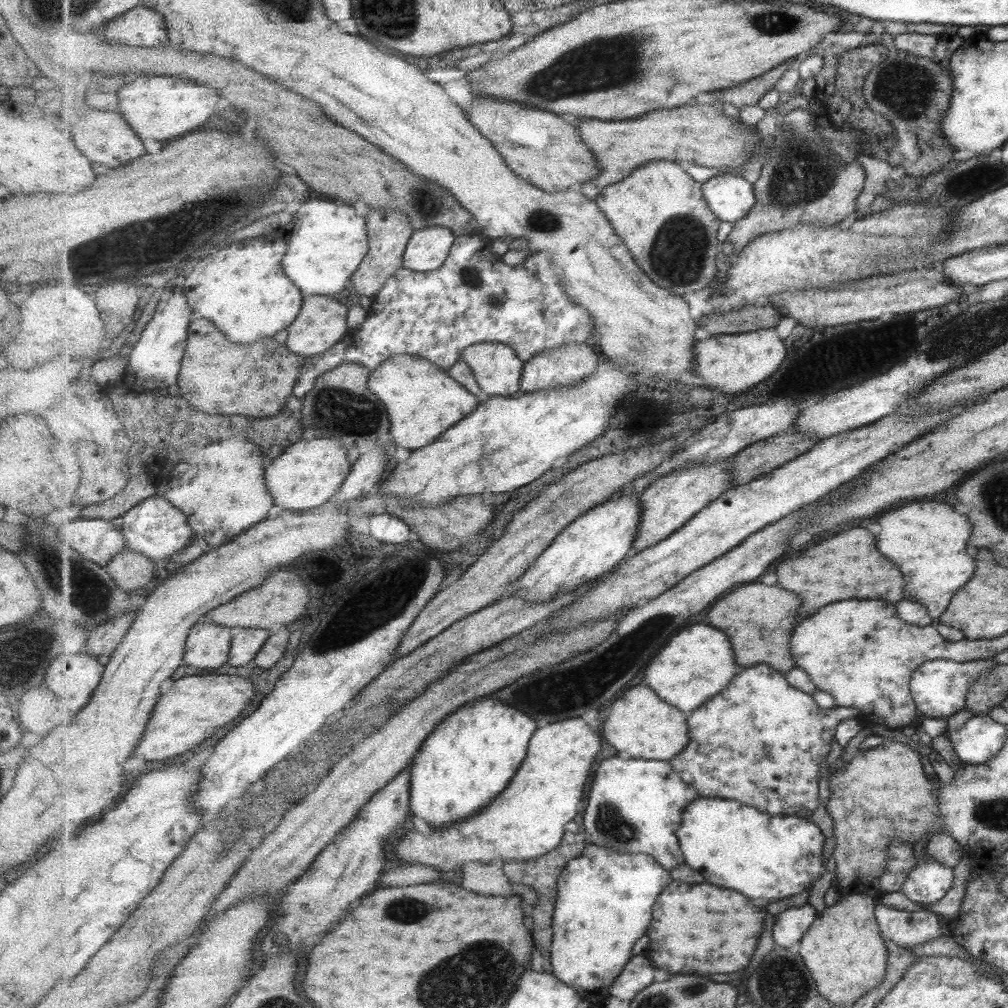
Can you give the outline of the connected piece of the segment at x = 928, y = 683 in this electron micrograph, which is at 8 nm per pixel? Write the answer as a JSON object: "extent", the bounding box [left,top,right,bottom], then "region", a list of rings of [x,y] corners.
{"extent":[908,659,996,720],"region":[[[943,659],[925,661],[912,673],[911,680],[908,682],[918,715],[945,720],[959,710],[961,711],[964,708],[965,697],[970,684],[982,678],[988,670],[992,670],[996,665],[995,661],[987,659],[967,662]]]}

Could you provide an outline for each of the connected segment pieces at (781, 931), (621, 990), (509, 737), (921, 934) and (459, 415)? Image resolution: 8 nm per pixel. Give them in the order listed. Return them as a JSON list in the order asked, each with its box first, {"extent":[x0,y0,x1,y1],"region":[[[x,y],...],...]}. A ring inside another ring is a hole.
[{"extent":[775,902,817,948],"region":[[[807,902],[783,911],[775,926],[775,945],[791,948],[795,944],[800,944],[817,916],[817,910]]]},{"extent":[610,954,655,1002],"region":[[[645,954],[633,956],[618,981],[611,987],[610,996],[631,1002],[635,995],[655,980],[655,967]]]},{"extent":[410,696,536,828],"region":[[[489,696],[466,703],[436,726],[413,758],[416,763],[410,784],[412,812],[433,828],[443,828],[487,809],[516,777],[528,756],[528,748],[536,730],[536,719],[509,706],[500,698]]]},{"extent":[875,904,941,948],"region":[[[883,904],[875,906],[880,937],[901,948],[920,945],[941,936],[938,916],[927,909],[904,911]]]},{"extent":[369,354,480,451],"region":[[[398,354],[372,371],[369,388],[387,404],[397,446],[414,451],[432,445],[445,431],[480,406],[479,397],[468,391],[446,369],[419,355]]]}]

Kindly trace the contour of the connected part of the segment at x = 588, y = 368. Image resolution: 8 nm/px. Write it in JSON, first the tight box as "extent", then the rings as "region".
{"extent":[520,342,602,394],"region":[[[572,342],[559,348],[553,348],[545,354],[538,354],[524,364],[524,376],[520,382],[520,393],[527,394],[581,384],[586,378],[596,373],[597,366],[599,366],[602,359],[602,356],[595,354],[595,350],[591,345],[584,342]]]}

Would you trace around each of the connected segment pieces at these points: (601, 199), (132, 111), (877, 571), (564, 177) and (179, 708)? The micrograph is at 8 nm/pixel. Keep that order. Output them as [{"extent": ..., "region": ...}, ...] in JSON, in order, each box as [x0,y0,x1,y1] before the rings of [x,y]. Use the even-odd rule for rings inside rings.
[{"extent":[596,160,723,294],"region":[[[653,160],[621,182],[606,186],[596,200],[637,264],[673,294],[709,288],[723,252],[717,240],[722,220],[709,208],[702,184],[685,171],[681,161]]]},{"extent":[118,74,221,141],"region":[[[143,74],[141,78],[131,78],[118,93],[121,98],[119,110],[125,120],[137,131],[141,140],[153,138],[157,141],[173,141],[189,135],[191,130],[205,124],[215,112],[218,113],[217,104],[221,96],[209,88],[199,86],[195,80],[185,80],[179,76],[153,76]]]},{"extent":[779,528,903,616],"region":[[[853,528],[837,538],[831,538],[807,552],[799,558],[791,558],[779,566],[779,582],[781,588],[797,592],[803,598],[803,616],[813,616],[819,608],[851,600],[851,598],[877,598],[885,602],[903,600],[903,576],[897,566],[881,556],[875,548],[875,536],[871,536],[865,528]]]},{"extent":[468,97,601,194],"region":[[[479,97],[473,102],[475,108],[468,114],[471,122],[504,155],[511,170],[549,194],[568,190],[568,187],[580,188],[601,174],[598,156],[582,140],[579,128],[565,123],[561,115],[548,110],[523,108],[518,103],[492,97]]]},{"extent":[135,675,257,760],"region":[[[238,675],[223,676],[187,676],[173,683],[170,690],[162,694],[154,709],[153,720],[149,721],[141,746],[137,747],[135,756],[147,760],[175,760],[185,752],[197,748],[211,736],[210,731],[227,726],[237,720],[245,706],[257,696],[255,684],[249,678]]]}]

